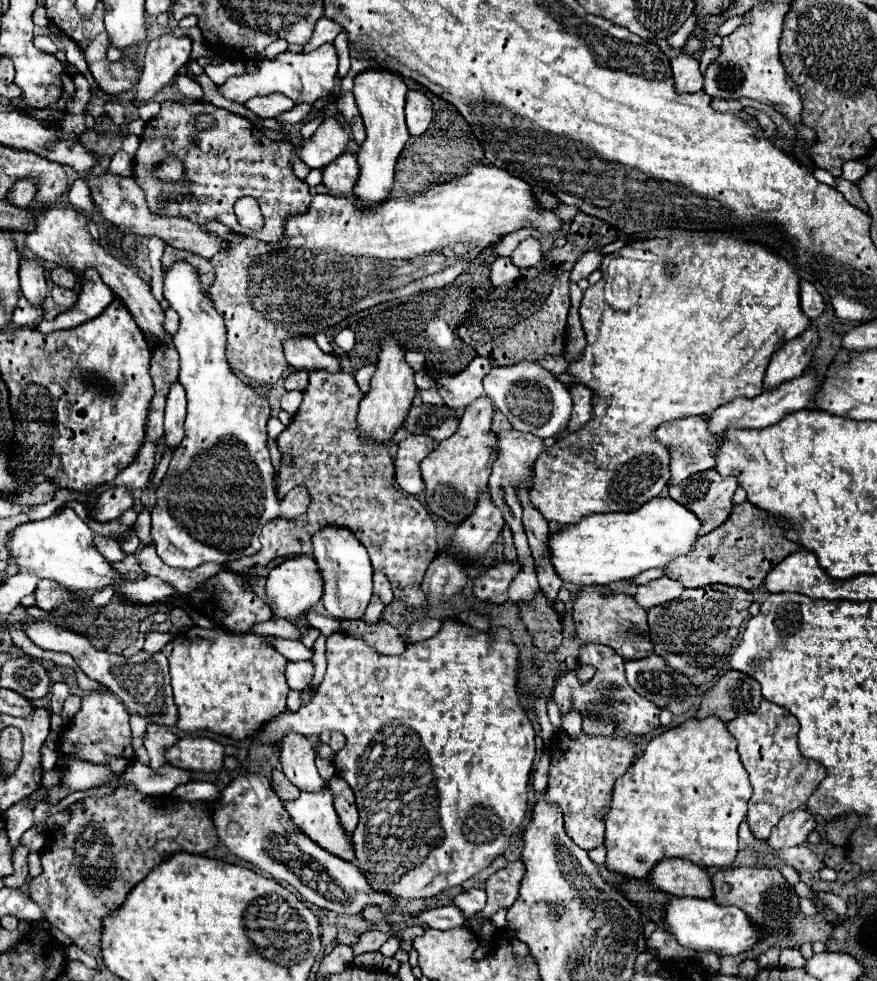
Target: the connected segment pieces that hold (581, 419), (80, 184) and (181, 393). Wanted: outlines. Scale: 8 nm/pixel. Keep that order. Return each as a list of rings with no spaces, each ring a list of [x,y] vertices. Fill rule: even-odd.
[[[573,384],[571,388],[571,396],[573,396],[573,412],[571,412],[571,432],[581,430],[585,424],[589,424],[589,420],[593,418],[593,396],[595,392],[583,384]]]
[[[81,179],[73,183],[68,192],[68,197],[71,205],[79,210],[90,211],[95,209],[90,196],[89,186]]]
[[[173,382],[165,406],[165,444],[177,448],[183,438],[183,420],[185,420],[185,388],[179,382]]]

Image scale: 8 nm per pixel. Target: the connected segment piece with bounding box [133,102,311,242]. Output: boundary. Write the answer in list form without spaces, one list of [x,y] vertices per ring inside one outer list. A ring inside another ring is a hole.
[[[163,102],[161,112],[151,118],[145,126],[145,132],[141,136],[141,146],[135,154],[135,170],[133,176],[139,182],[139,186],[145,190],[147,202],[151,204],[153,212],[189,218],[193,222],[205,224],[211,218],[221,220],[225,226],[229,226],[233,232],[239,234],[255,234],[247,228],[243,228],[237,222],[237,216],[233,212],[233,204],[243,196],[253,196],[259,202],[265,226],[263,234],[267,242],[279,240],[283,234],[283,224],[287,214],[301,214],[311,204],[309,186],[305,180],[299,180],[291,168],[289,156],[295,154],[297,148],[287,142],[287,154],[285,158],[277,158],[279,154],[279,142],[263,142],[263,132],[249,122],[243,116],[237,116],[225,108],[219,108],[211,102],[193,102],[187,106],[175,104],[175,102]],[[207,112],[217,120],[215,128],[199,130],[195,126],[195,116]],[[163,148],[173,148],[173,152],[179,152],[179,158],[183,164],[187,164],[187,174],[191,176],[191,200],[185,200],[181,204],[173,204],[173,194],[163,192],[151,176],[147,176],[147,168],[163,156]]]

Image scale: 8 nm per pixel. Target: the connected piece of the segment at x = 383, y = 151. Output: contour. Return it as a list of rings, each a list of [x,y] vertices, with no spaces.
[[[385,68],[363,70],[359,72],[359,76],[355,76],[353,94],[367,128],[367,140],[359,148],[361,172],[353,194],[359,198],[363,206],[375,206],[377,202],[383,202],[389,196],[389,190],[393,186],[395,160],[401,154],[405,142],[409,140],[409,130],[405,126],[405,114],[403,114],[407,92],[409,88],[403,82],[403,78]]]

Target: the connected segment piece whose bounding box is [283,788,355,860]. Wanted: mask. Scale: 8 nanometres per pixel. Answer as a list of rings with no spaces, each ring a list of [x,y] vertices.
[[[301,792],[301,796],[293,802],[283,802],[291,820],[311,836],[319,846],[327,848],[331,854],[337,854],[343,860],[355,860],[349,838],[343,828],[339,828],[339,816],[333,808],[333,796],[327,792]]]

